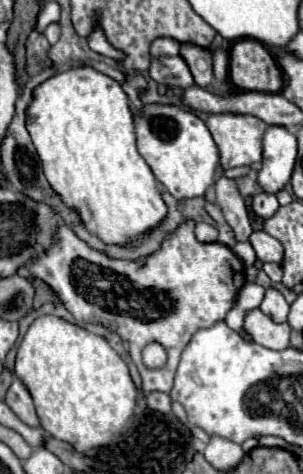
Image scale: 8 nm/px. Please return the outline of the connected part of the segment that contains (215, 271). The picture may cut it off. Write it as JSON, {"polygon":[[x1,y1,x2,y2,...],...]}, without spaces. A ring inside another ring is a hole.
{"polygon":[[193,222,179,226,175,234,165,238,157,254,145,260,127,262,111,260,89,248,67,224,63,224,57,226,49,250,27,264,33,276,41,278,57,292,77,322,101,324,129,342,129,354,143,378,145,394,153,390,171,392,177,362,191,336,223,320,245,282,243,262,233,250,219,242,197,242,193,228],[149,342,159,342,169,354,169,362,161,370,151,370,141,362,141,350]]}

